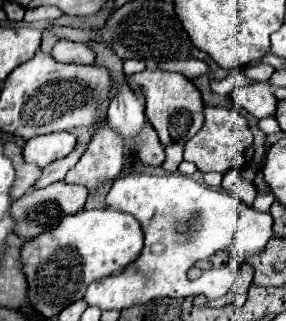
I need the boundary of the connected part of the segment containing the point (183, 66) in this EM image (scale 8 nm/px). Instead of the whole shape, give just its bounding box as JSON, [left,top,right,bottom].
[159,59,209,79]

